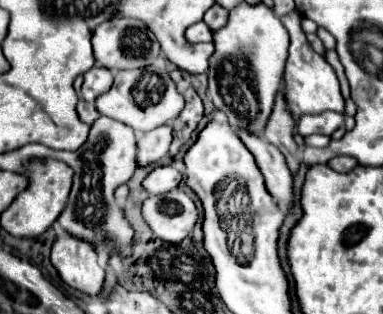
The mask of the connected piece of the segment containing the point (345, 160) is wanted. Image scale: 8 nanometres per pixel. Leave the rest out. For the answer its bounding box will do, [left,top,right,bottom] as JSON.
[326,155,358,173]

